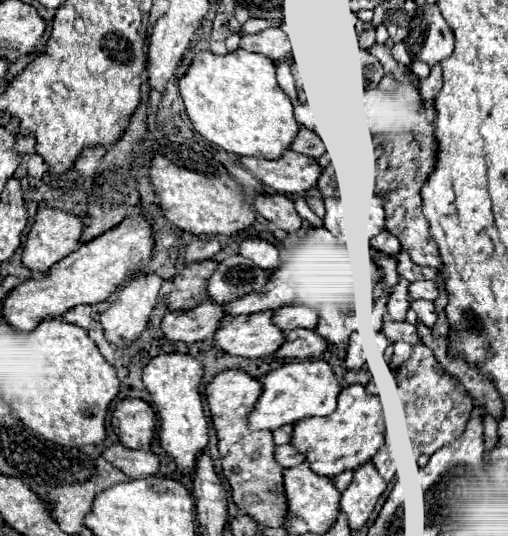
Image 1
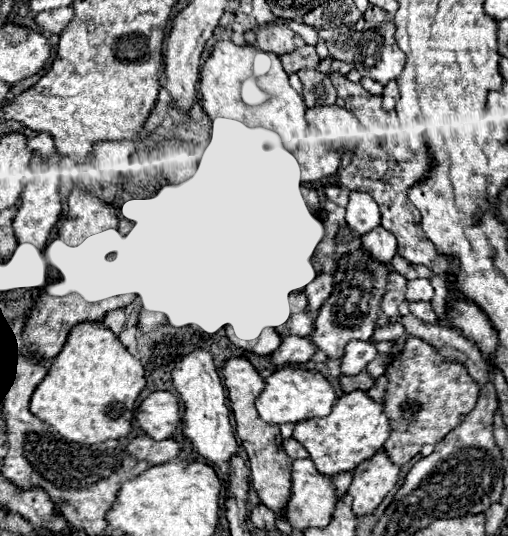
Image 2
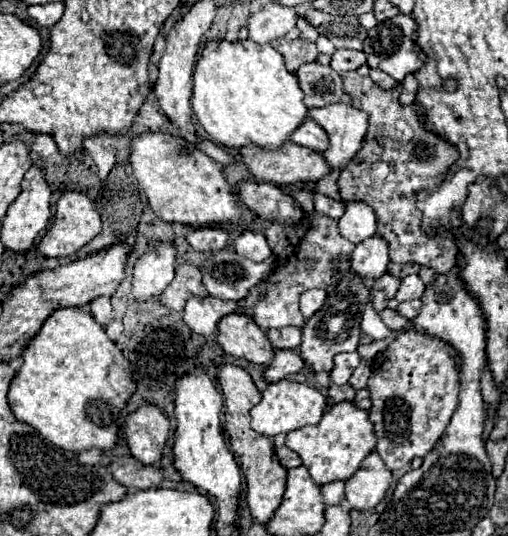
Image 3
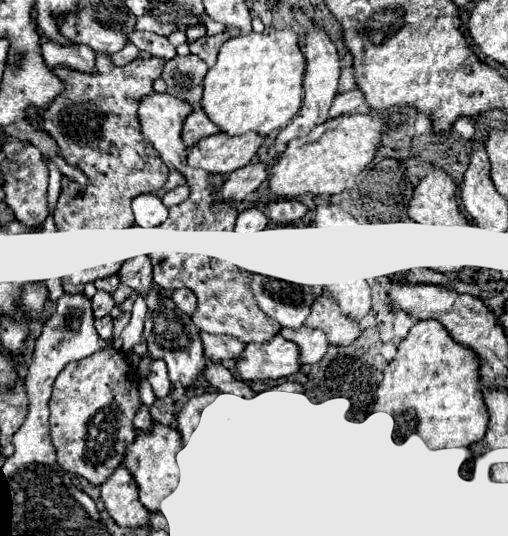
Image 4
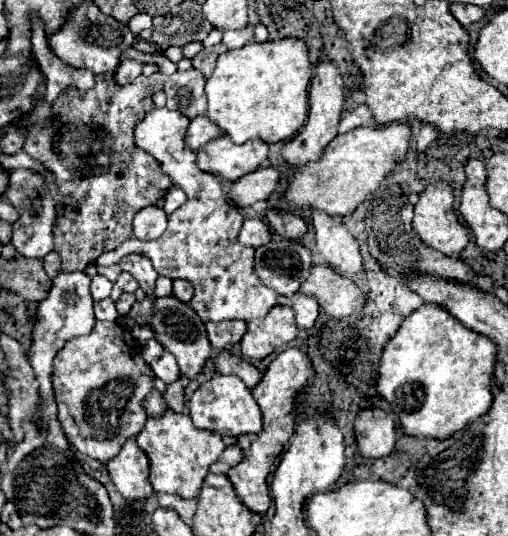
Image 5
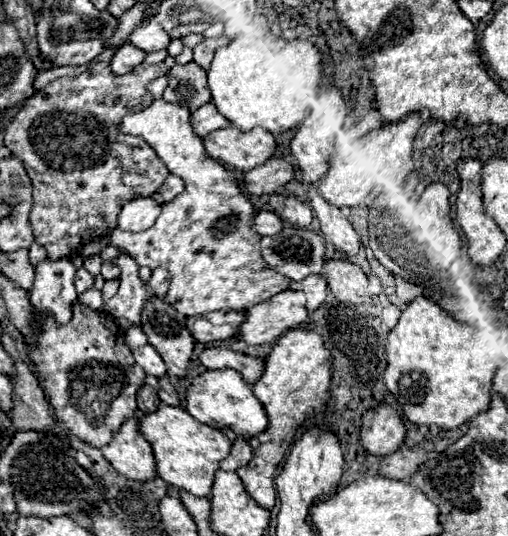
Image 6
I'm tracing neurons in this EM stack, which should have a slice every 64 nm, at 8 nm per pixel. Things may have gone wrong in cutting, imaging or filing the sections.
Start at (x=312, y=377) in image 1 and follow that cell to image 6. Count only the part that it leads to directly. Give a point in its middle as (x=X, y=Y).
(x=220, y=401)

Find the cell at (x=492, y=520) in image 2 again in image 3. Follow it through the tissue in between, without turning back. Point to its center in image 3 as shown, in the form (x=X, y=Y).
(x=485, y=530)

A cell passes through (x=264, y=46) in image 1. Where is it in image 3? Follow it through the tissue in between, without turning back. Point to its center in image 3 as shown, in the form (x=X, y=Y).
(x=275, y=20)

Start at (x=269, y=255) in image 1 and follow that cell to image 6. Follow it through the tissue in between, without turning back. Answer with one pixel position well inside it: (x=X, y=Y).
(x=267, y=224)

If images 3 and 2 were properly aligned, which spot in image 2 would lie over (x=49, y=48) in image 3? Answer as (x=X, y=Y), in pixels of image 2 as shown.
(x=52, y=55)

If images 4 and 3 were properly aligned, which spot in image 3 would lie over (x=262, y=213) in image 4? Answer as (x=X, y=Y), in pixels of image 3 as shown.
(x=233, y=233)

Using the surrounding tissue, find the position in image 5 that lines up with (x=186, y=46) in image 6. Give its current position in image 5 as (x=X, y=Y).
(x=186, y=58)

